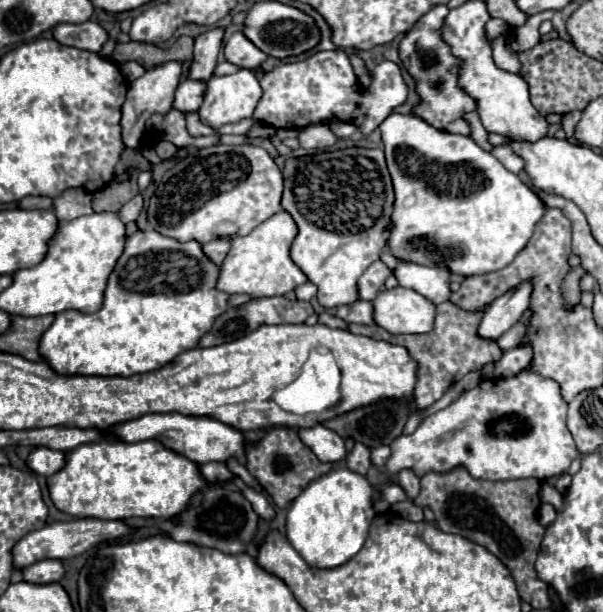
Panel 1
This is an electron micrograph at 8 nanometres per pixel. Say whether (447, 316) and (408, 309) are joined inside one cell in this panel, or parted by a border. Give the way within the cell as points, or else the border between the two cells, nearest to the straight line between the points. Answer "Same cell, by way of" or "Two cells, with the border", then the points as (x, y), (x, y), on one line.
Two cells, with the border (375, 324), (378, 324), (394, 335), (430, 333), (435, 325), (437, 306)

